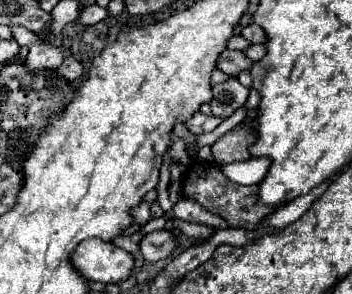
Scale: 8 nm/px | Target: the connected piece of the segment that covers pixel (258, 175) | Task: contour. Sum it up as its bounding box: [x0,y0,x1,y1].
[223,158,271,186]

